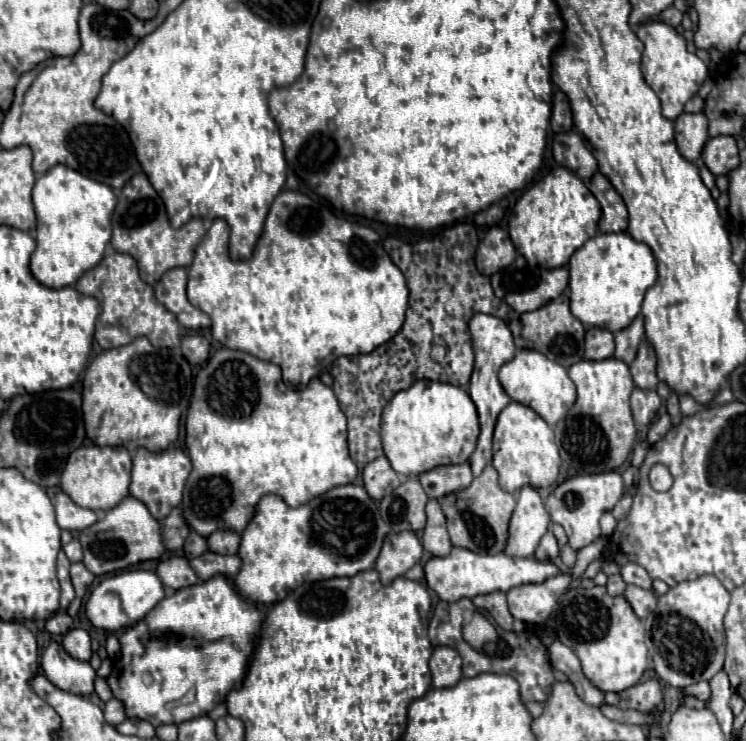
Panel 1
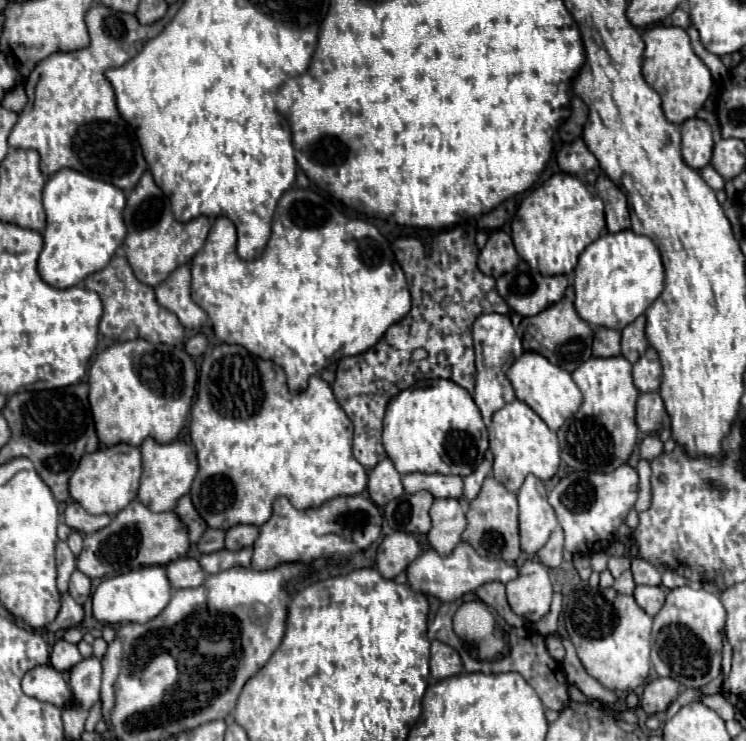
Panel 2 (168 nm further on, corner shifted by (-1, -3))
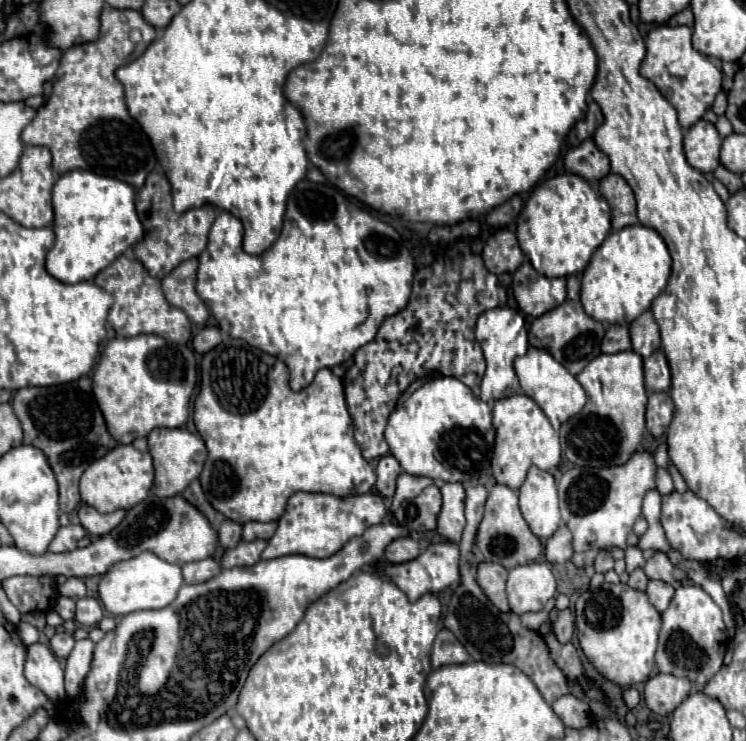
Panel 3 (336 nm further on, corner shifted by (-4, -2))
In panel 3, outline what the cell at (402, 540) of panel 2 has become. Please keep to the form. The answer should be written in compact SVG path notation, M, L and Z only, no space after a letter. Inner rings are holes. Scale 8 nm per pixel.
M402 537L402 539L394 539L386 551L384 551L384 557L386 561L390 563L404 563L404 561L412 561L416 559L420 553L418 549L418 543L410 537Z

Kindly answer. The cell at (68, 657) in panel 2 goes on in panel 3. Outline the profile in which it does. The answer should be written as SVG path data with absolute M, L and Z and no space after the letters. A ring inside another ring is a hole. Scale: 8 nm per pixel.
M58 631L58 633L50 639L50 649L52 649L54 655L60 657L60 659L66 659L66 657L70 655L72 647L74 647L74 639L72 639L72 635L66 633L66 631Z

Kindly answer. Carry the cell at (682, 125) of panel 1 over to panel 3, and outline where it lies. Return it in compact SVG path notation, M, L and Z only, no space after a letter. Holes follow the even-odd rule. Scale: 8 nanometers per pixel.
M700 119L684 133L686 159L702 173L714 171L720 165L720 145L722 137L710 121Z

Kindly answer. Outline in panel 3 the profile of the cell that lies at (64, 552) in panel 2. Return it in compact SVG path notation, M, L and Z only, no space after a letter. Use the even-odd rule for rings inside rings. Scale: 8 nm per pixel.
M68 525L68 527L60 527L58 535L54 537L54 541L50 543L50 551L52 553L66 553L66 551L74 551L76 549L76 541L80 537L88 535L86 529L82 525Z

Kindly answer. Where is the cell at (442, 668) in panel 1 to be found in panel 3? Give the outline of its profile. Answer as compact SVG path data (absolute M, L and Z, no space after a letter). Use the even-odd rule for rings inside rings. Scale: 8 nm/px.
M442 629L436 635L430 661L432 661L432 669L440 669L440 667L452 665L452 663L468 663L470 657L468 657L466 649L462 647L462 643L448 629Z

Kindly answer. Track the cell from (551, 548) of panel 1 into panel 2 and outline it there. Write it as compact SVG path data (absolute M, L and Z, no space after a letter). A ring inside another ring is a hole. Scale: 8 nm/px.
M557 528L551 538L547 540L547 544L537 552L539 560L549 566L549 568L557 568L563 560L563 530Z

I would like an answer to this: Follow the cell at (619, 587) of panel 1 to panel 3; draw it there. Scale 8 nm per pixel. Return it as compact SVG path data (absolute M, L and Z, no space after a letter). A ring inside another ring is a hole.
M636 569L636 571L632 571L632 573L630 573L628 585L630 585L632 589L644 591L644 589L646 589L646 585L648 585L648 577L644 575L644 571L642 571L642 569Z

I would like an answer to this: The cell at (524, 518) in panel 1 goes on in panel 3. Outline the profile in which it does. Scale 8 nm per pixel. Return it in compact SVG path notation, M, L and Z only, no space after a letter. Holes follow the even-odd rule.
M532 467L520 487L520 511L538 539L548 539L560 527L558 491L552 473Z

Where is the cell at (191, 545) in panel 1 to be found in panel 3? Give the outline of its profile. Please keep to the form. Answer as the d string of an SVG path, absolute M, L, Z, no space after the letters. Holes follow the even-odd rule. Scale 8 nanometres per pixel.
M226 519L226 521L222 521L222 525L218 529L218 543L224 549L236 547L240 543L240 535L242 535L242 525Z

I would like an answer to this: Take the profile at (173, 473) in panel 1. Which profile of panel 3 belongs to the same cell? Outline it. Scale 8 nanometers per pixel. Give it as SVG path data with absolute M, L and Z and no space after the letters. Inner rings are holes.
M154 429L148 435L148 451L154 459L154 483L150 491L160 497L180 495L200 475L208 455L202 437L196 437L188 429Z

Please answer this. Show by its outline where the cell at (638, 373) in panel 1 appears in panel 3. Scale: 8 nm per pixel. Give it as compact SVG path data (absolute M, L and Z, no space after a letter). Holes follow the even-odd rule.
M654 351L650 357L644 359L644 379L648 393L670 389L670 369L662 351Z

